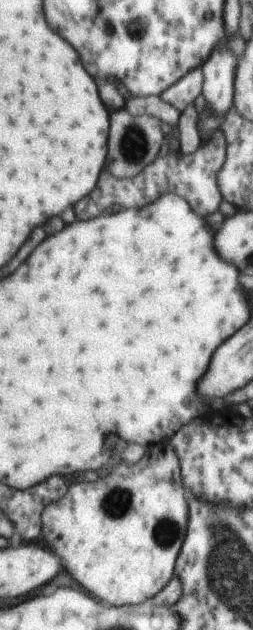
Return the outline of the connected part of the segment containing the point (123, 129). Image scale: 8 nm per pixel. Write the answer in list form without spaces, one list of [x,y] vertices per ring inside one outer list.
[[[120,110],[110,116],[108,136],[108,170],[118,178],[132,178],[140,174],[156,157],[165,142],[160,127],[162,120],[147,114],[130,114]]]

